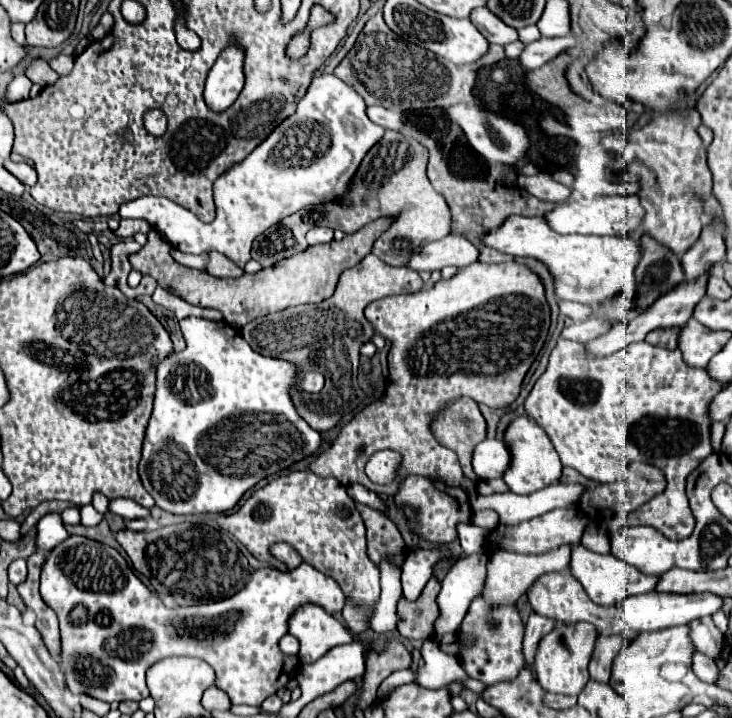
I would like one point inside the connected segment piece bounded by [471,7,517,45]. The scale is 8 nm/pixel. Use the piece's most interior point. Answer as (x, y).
(495, 31)

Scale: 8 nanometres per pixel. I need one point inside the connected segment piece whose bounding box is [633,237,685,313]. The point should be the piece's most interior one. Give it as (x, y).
(657, 272)

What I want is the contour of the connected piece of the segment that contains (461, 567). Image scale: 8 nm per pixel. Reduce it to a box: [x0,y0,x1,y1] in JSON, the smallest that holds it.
[433,557,485,641]

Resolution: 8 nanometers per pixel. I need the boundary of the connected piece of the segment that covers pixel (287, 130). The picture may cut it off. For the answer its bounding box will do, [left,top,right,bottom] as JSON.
[119,75,383,267]

